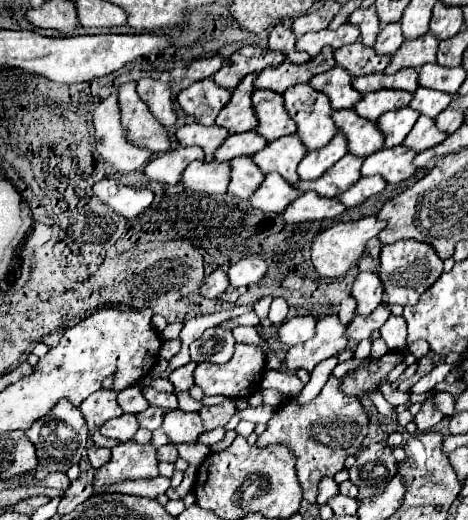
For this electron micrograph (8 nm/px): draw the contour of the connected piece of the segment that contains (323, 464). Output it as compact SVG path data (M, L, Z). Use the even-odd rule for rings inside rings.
M330 377L320 395L308 405L298 405L296 401L288 401L282 405L276 415L268 421L268 429L258 437L258 447L268 445L284 445L296 457L296 473L300 487L304 491L304 499L316 503L318 483L322 477L334 477L340 469L344 469L344 461L348 455L356 455L362 447L362 441L368 433L368 413L358 397L346 395L342 391L342 383L336 377Z

